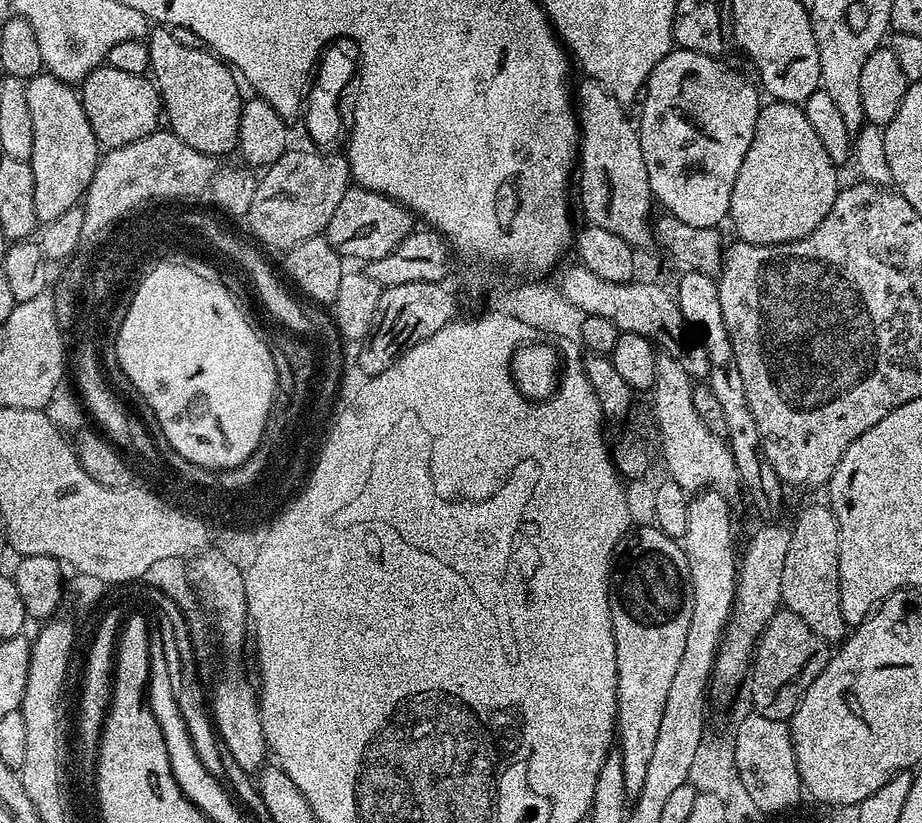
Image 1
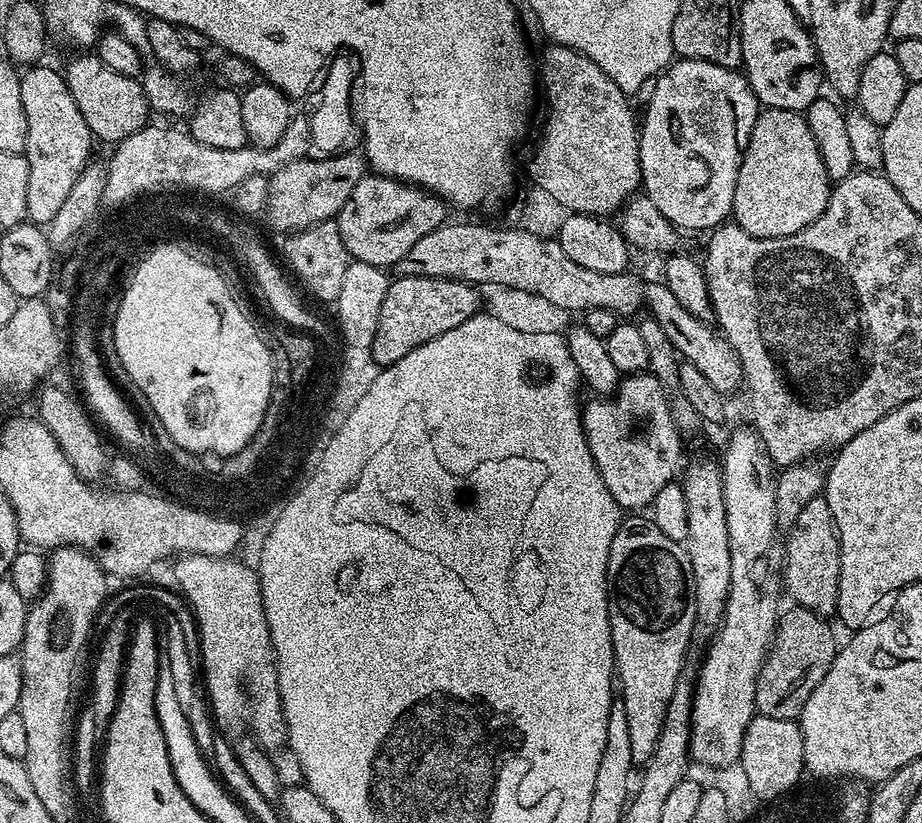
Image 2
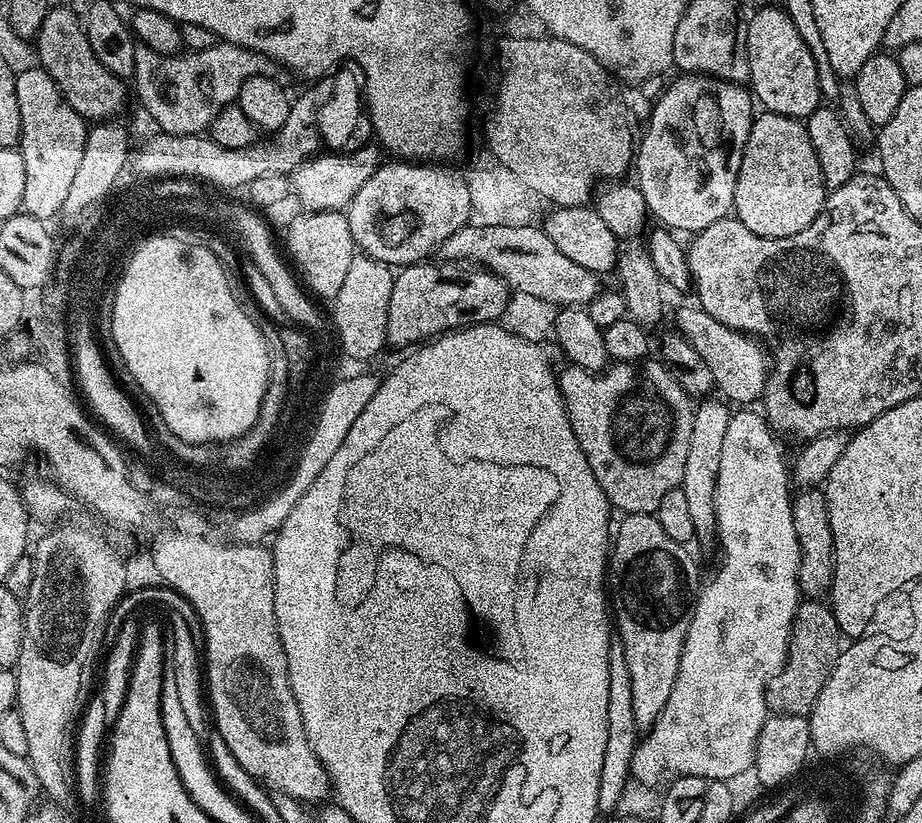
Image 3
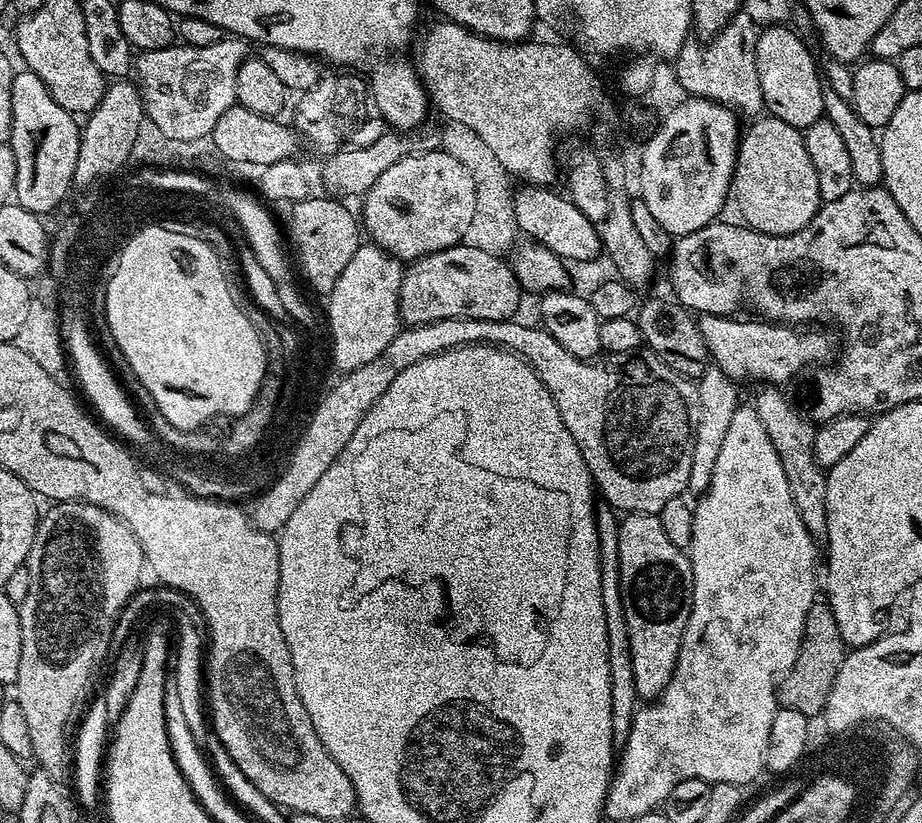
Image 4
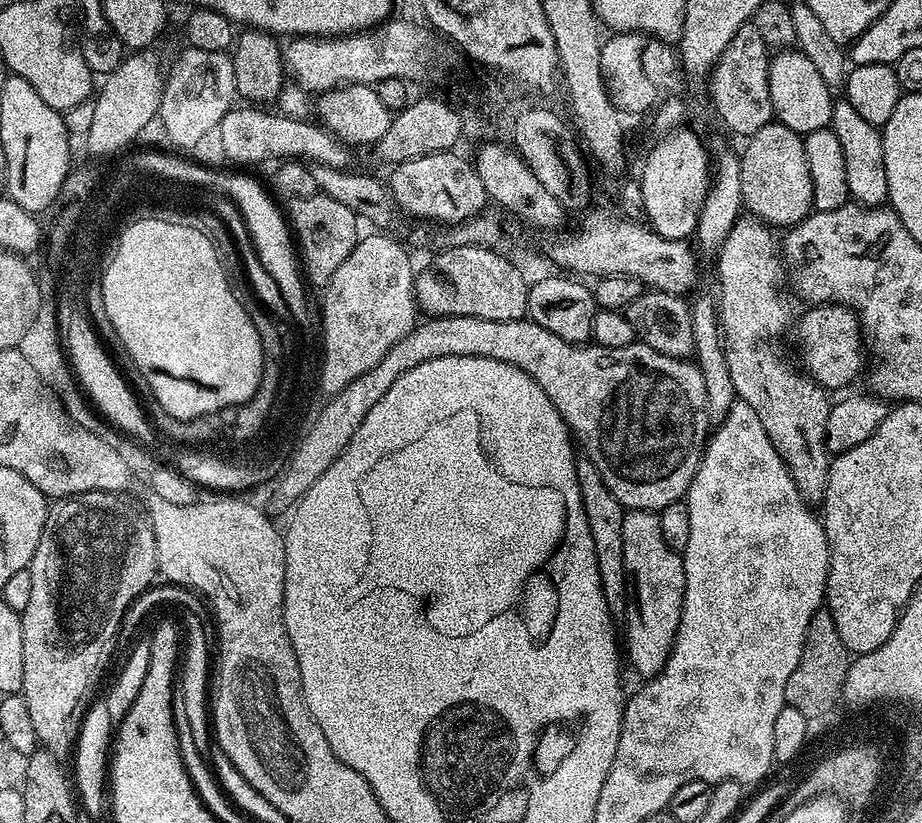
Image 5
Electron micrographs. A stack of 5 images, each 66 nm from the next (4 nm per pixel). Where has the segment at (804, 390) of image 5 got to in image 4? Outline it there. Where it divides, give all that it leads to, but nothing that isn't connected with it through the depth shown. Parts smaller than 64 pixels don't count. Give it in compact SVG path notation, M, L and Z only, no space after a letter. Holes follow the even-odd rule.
M764 386L756 396L754 407L758 418L762 418L762 426L766 426L766 434L770 434L770 442L782 462L782 470L786 470L786 482L790 482L790 494L794 498L794 507L798 509L798 518L806 526L813 538L827 537L826 530L826 472L814 458L814 438L817 425L807 415L804 416L780 393L776 386Z

